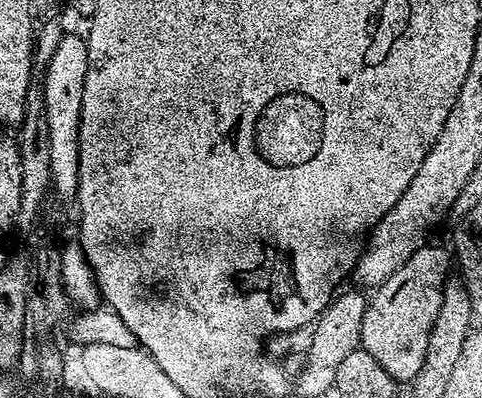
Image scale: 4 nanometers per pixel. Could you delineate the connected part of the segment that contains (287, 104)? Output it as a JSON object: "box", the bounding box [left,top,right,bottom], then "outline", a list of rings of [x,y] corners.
{"box":[255,93,323,167],"outline":[[[283,93],[261,111],[255,124],[255,147],[270,165],[294,167],[311,161],[323,142],[323,112],[303,93]]]}

